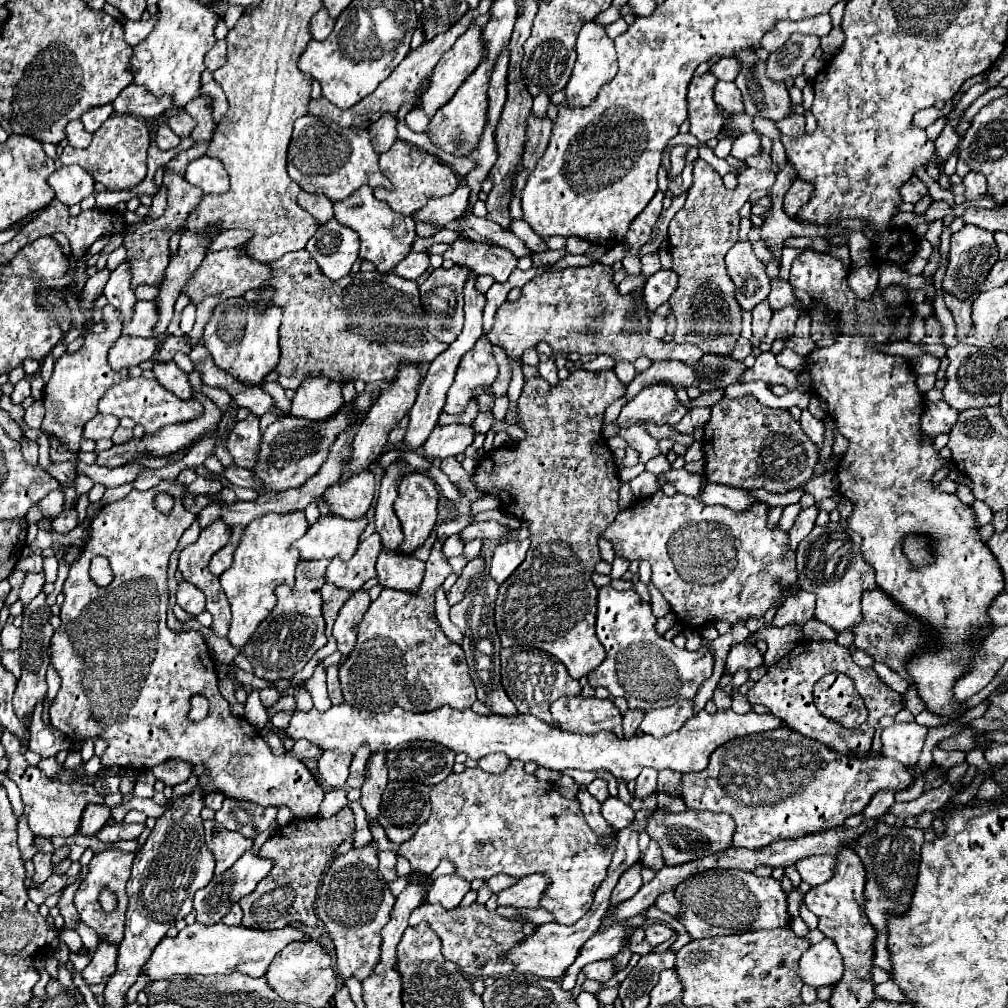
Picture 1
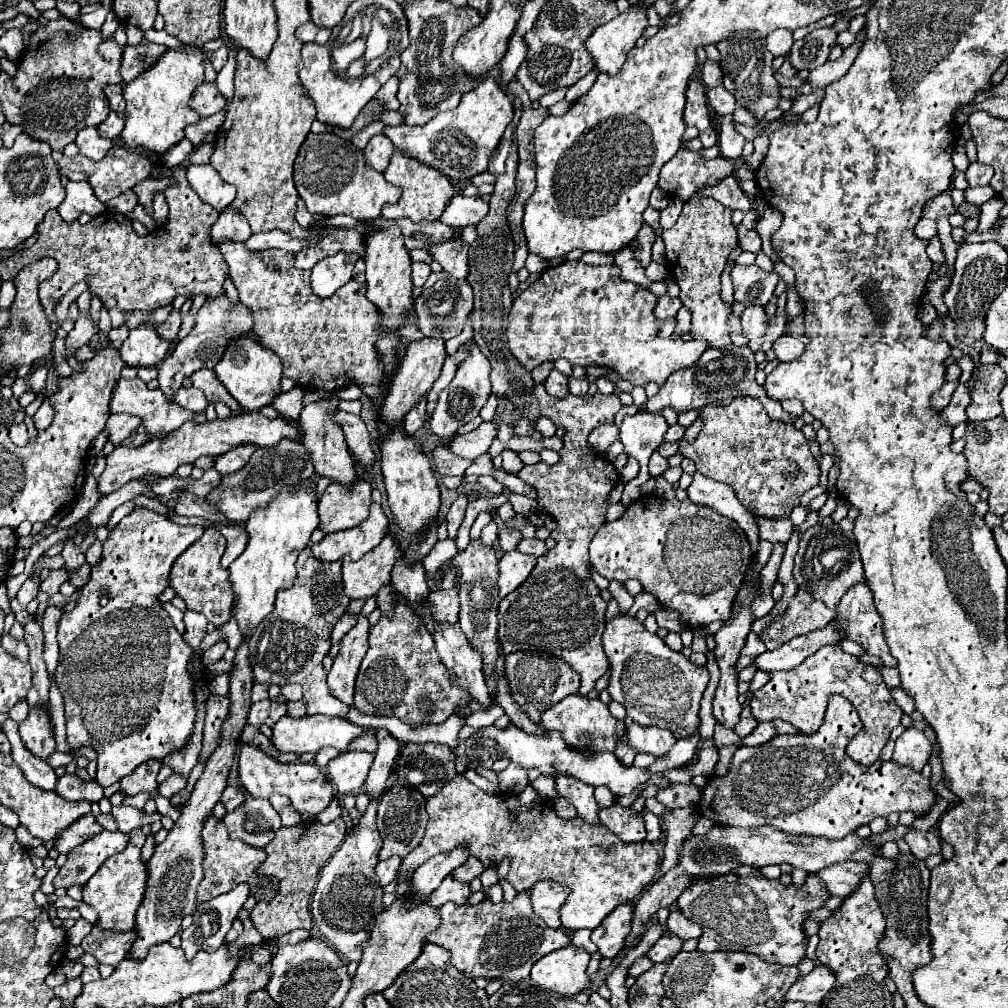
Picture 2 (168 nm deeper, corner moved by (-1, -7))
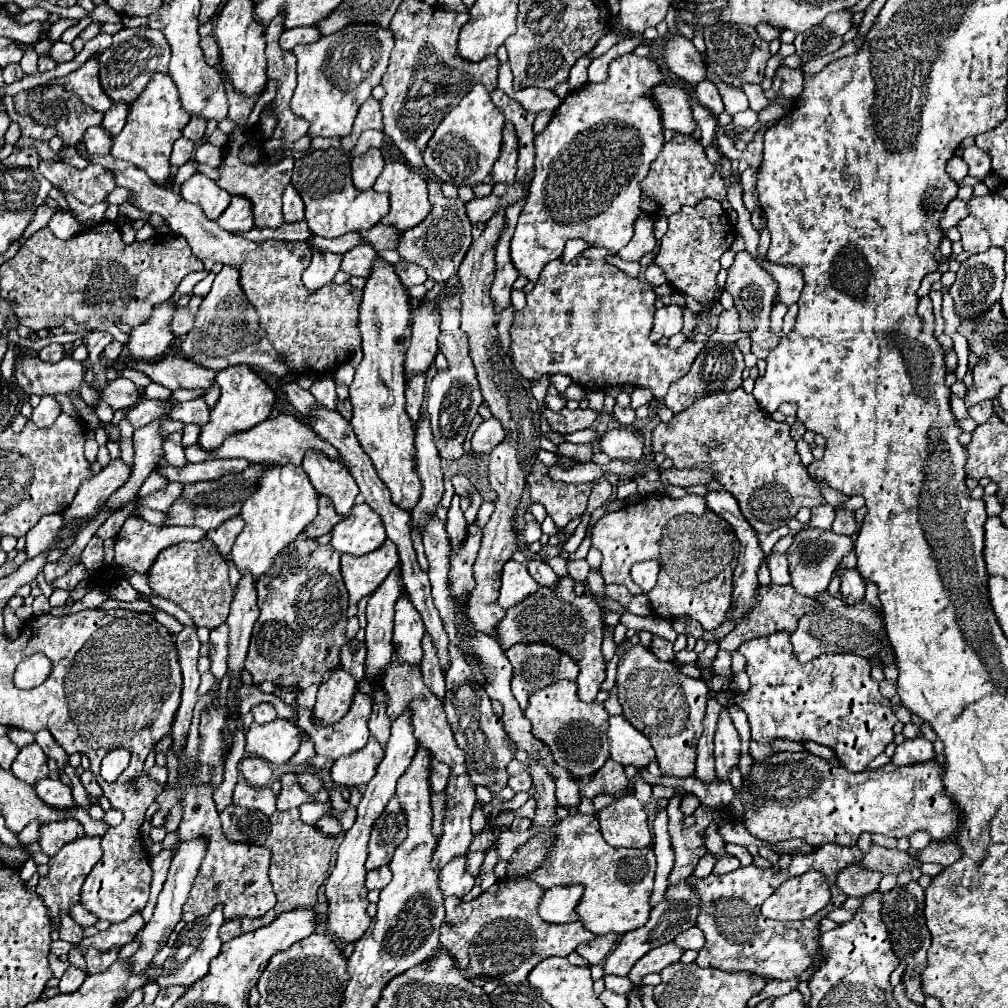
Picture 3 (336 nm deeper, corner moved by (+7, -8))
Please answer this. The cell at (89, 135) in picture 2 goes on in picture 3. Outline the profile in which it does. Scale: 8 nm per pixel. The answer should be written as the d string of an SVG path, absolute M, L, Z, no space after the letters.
M96 126L96 128L88 128L84 132L82 144L84 144L88 156L106 156L106 154L110 154L112 138L106 134L106 130Z

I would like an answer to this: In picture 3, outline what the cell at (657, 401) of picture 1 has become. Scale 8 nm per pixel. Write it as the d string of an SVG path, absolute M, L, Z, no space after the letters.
M616 426L602 436L600 444L610 458L638 460L644 452L644 434L634 426Z

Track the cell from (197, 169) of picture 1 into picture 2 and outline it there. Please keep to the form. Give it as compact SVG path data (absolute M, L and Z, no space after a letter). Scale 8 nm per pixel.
M190 165L186 169L186 177L202 203L212 205L216 211L224 211L236 199L236 187L222 183L210 165Z

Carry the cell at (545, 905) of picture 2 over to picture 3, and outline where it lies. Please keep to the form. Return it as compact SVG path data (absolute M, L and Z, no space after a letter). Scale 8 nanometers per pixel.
M554 886L544 890L540 904L538 904L538 916L544 922L550 924L564 924L574 922L578 916L574 916L574 908L582 896L582 886Z

